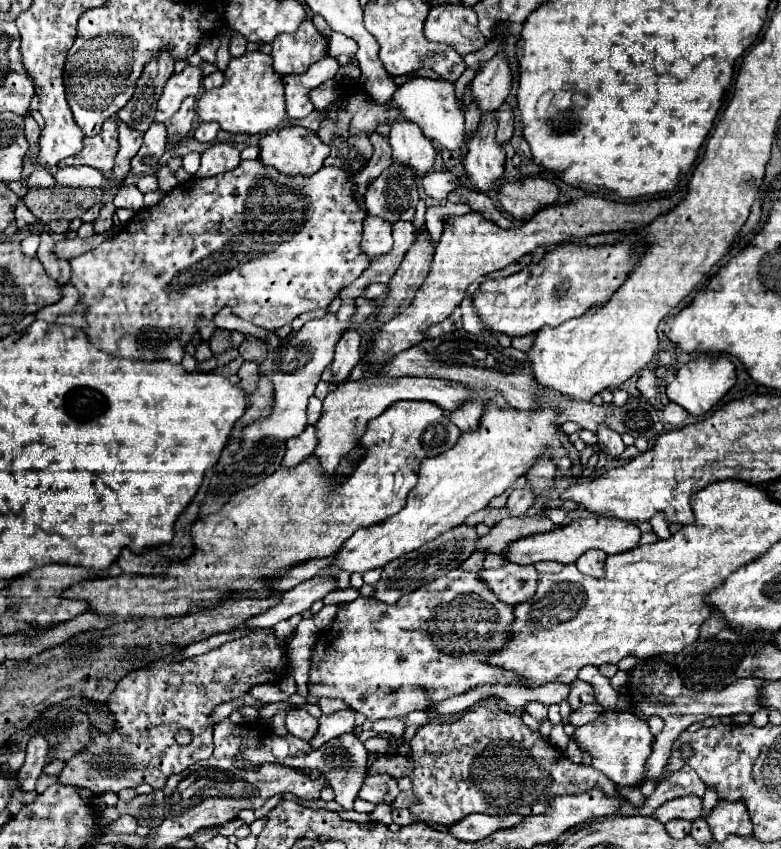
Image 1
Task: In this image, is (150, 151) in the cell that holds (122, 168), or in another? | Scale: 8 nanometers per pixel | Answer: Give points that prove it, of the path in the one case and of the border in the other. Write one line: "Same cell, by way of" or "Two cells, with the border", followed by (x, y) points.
Two cells, with the border (131, 172), (131, 162), (132, 159), (136, 156), (137, 150), (140, 150), (141, 144), (143, 143), (143, 134)

